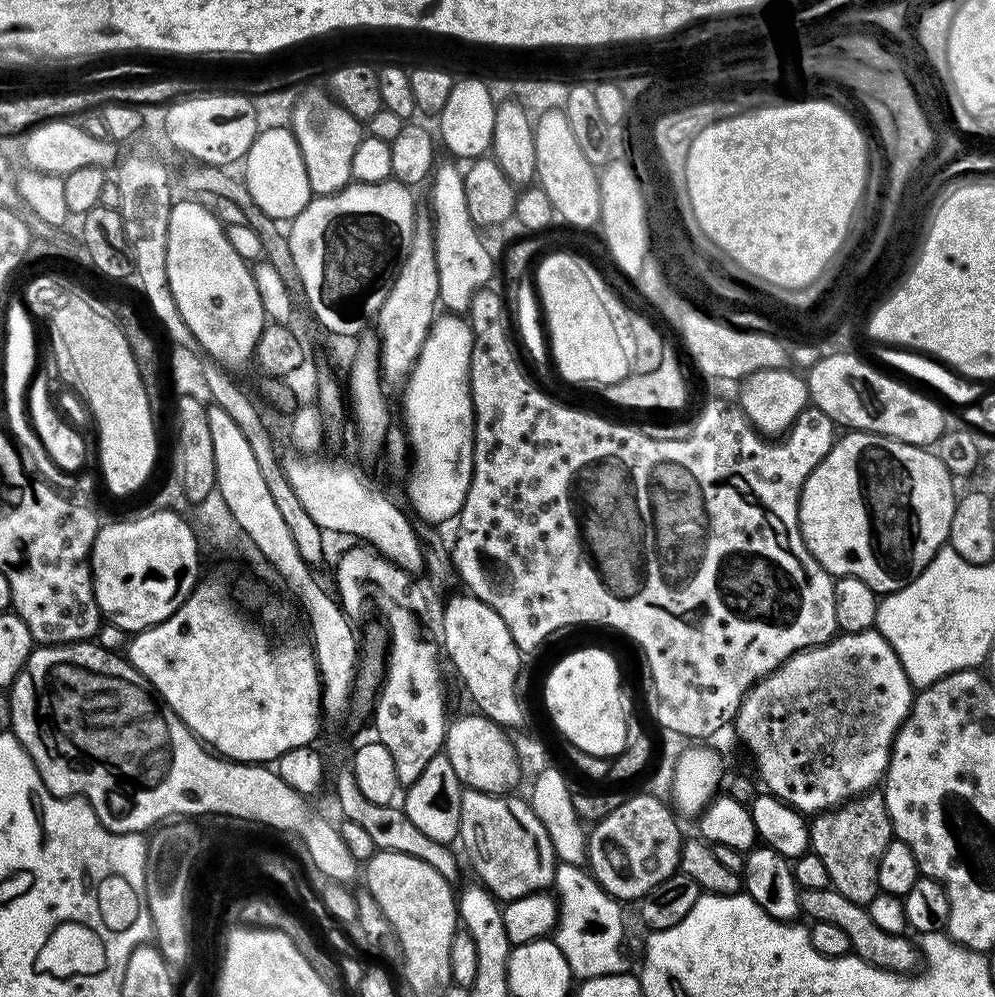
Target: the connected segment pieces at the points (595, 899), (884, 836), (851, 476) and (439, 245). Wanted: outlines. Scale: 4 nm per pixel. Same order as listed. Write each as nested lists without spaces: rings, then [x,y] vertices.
[[[559,863],[553,880],[557,898],[557,924],[552,939],[571,968],[573,977],[585,980],[590,977],[627,975],[629,960],[622,956],[624,938],[623,905],[613,899],[591,873],[581,865]]]
[[[880,790],[854,796],[839,808],[813,815],[810,820],[810,848],[822,858],[829,885],[855,904],[867,906],[880,891],[878,862],[892,839],[892,819]]]
[[[850,430],[844,438],[833,444],[830,454],[822,458],[822,462],[810,474],[810,478],[804,483],[804,489],[800,495],[800,533],[804,535],[806,546],[814,554],[829,576],[839,578],[842,576],[853,576],[866,586],[870,586],[877,594],[887,594],[902,590],[911,580],[918,578],[922,570],[926,570],[928,563],[940,553],[941,548],[948,544],[950,534],[950,522],[954,519],[954,510],[958,499],[958,491],[954,485],[954,477],[942,466],[935,451],[919,444],[907,444],[901,440],[895,440],[889,436],[879,436],[877,432],[858,432]]]
[[[464,172],[448,176],[440,188],[430,188],[431,211],[434,213],[435,247],[438,272],[439,303],[444,304],[449,313],[467,313],[474,294],[489,287],[492,276],[492,256],[484,245],[481,229],[470,218],[466,210],[464,193]]]

